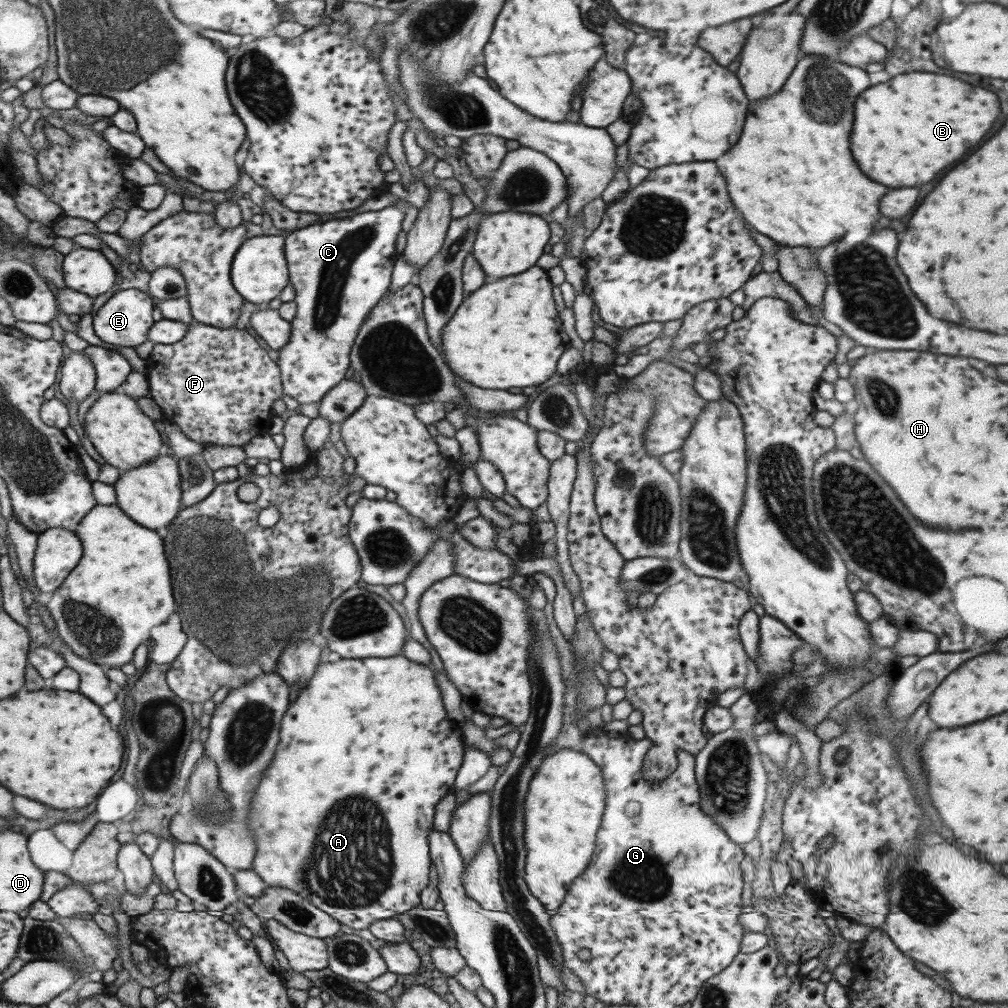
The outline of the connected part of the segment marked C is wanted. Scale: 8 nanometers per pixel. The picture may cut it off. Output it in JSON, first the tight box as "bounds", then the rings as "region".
{"bounds":[274,199,408,404],"region":[[[400,199],[398,205],[390,205],[381,210],[358,213],[345,219],[329,218],[292,231],[285,238],[285,257],[288,265],[289,281],[296,292],[296,316],[292,320],[290,342],[283,350],[274,353],[280,367],[283,395],[290,395],[298,403],[309,404],[321,399],[342,380],[350,365],[350,352],[356,334],[366,322],[372,308],[387,294],[392,278],[392,268],[398,258],[396,238],[402,230],[406,218],[408,199]]]}

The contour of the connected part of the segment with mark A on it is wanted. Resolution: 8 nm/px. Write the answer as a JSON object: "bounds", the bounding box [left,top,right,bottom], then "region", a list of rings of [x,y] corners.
{"bounds":[248,654,464,930],"region":[[[400,654],[396,658],[362,658],[358,659],[340,659],[336,662],[327,661],[325,663],[318,664],[318,670],[314,672],[308,688],[300,690],[298,697],[295,701],[290,702],[286,714],[282,718],[282,726],[280,726],[280,742],[276,746],[276,754],[274,754],[274,764],[268,766],[268,770],[262,774],[260,778],[260,784],[254,792],[254,798],[252,798],[252,804],[250,804],[250,810],[248,810],[248,828],[254,831],[254,837],[257,840],[257,854],[254,860],[253,871],[256,872],[262,880],[264,880],[269,887],[284,888],[290,890],[295,894],[311,901],[316,908],[326,912],[332,919],[338,920],[341,924],[344,924],[354,930],[366,930],[370,929],[370,926],[380,920],[395,919],[400,914],[406,913],[408,910],[413,910],[421,904],[421,893],[430,884],[430,867],[433,864],[431,862],[431,857],[429,854],[429,840],[430,830],[434,826],[434,813],[436,812],[436,805],[442,798],[448,796],[448,794],[454,792],[454,786],[456,782],[456,776],[462,762],[464,762],[464,744],[463,744],[463,734],[460,725],[457,721],[449,718],[449,714],[444,708],[444,700],[442,700],[442,692],[436,684],[436,678],[434,678],[434,670],[428,668],[428,666],[422,666],[422,664],[416,664],[412,660],[408,660],[404,655]]]}

